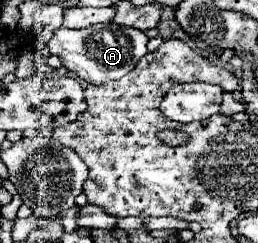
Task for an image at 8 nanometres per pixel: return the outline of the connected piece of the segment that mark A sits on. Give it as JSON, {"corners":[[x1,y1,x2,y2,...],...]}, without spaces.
{"corners":[[98,23,88,29,64,29,64,27,58,29,50,39,48,49,52,55,58,55,64,67,74,71,82,81,100,85,130,73,136,67,136,63,148,53,146,45,148,45,148,37,144,31,124,25]]}

